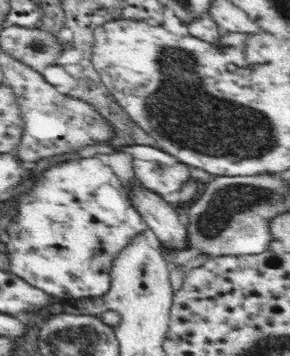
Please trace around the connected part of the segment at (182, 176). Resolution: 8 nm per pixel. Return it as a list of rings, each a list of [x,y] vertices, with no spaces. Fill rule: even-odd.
[[[134,160],[134,175],[136,181],[141,183],[146,190],[165,197],[175,191],[181,190],[186,182],[196,180],[209,182],[215,178],[207,172],[197,168],[188,168],[185,164],[161,164],[161,162],[147,162],[147,160]]]

